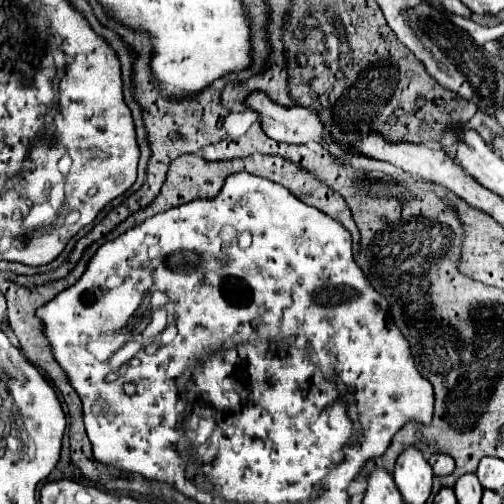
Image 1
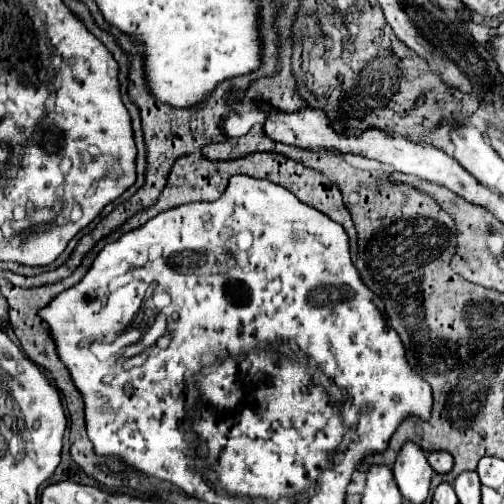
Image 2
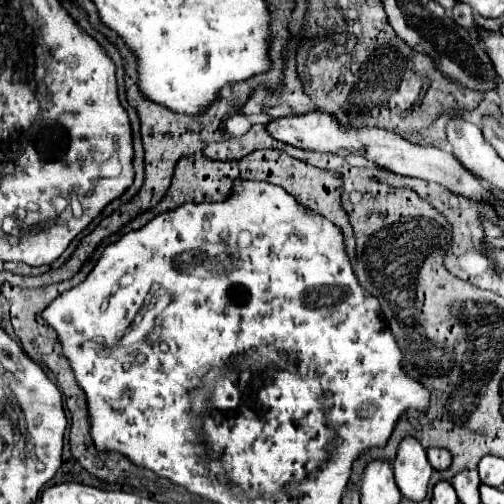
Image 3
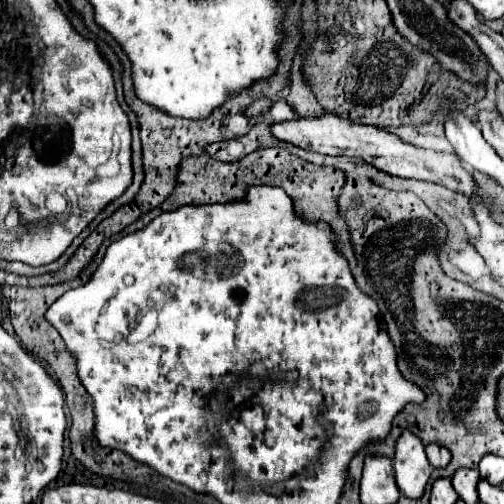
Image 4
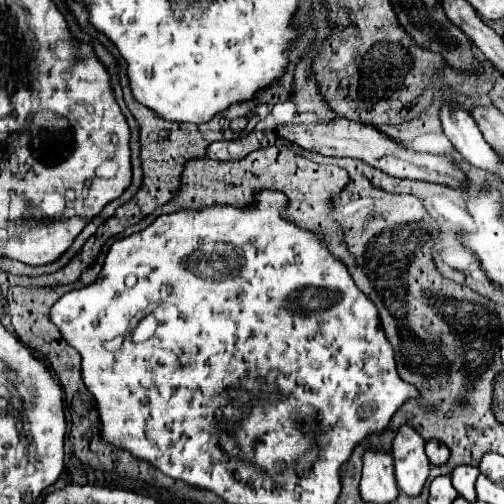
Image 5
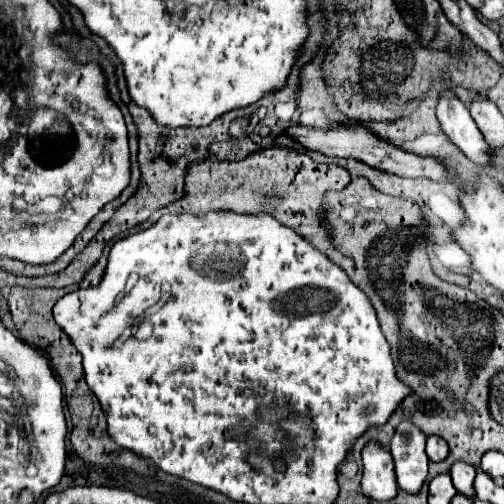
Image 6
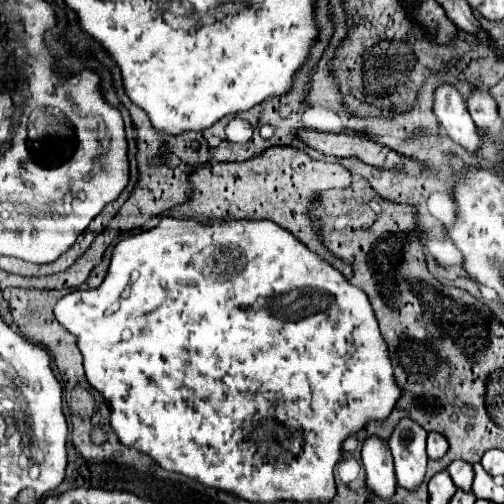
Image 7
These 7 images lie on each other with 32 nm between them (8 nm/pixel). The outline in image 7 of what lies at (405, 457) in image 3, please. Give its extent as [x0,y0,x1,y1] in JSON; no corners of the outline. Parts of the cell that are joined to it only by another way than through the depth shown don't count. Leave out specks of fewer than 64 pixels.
[388,420,426,490]

